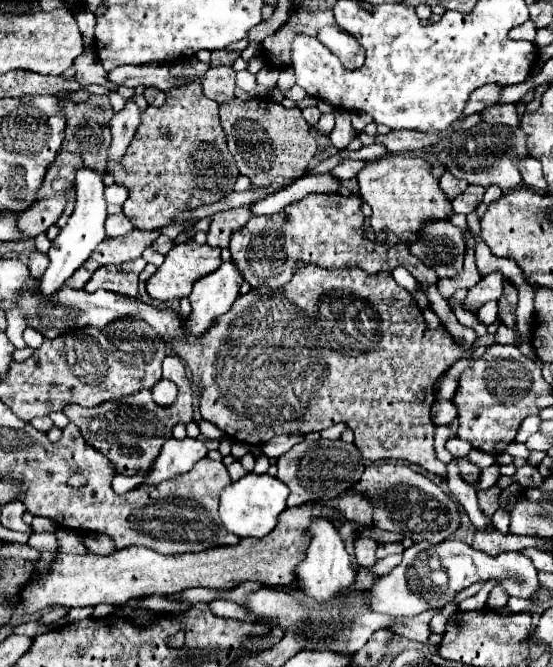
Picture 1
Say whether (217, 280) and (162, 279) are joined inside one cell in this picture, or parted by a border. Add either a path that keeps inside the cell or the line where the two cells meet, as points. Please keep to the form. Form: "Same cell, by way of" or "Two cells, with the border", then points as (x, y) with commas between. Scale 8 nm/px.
Two cells, with the border (189, 297), (195, 282), (208, 275), (208, 273), (216, 271), (221, 262)

